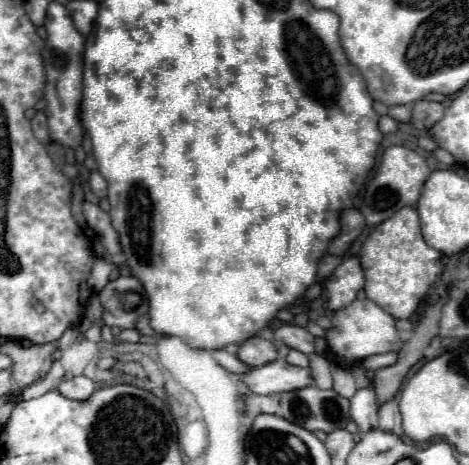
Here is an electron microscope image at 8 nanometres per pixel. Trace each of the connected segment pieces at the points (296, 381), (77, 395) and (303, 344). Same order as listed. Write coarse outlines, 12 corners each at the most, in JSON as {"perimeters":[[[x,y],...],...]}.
{"perimeters":[[[284,359],[242,375],[256,395],[276,395],[312,385],[310,369]],[[84,375],[64,379],[58,391],[74,401],[86,401],[96,383]],[[280,325],[276,341],[302,353],[314,353],[314,337],[298,325]]]}

